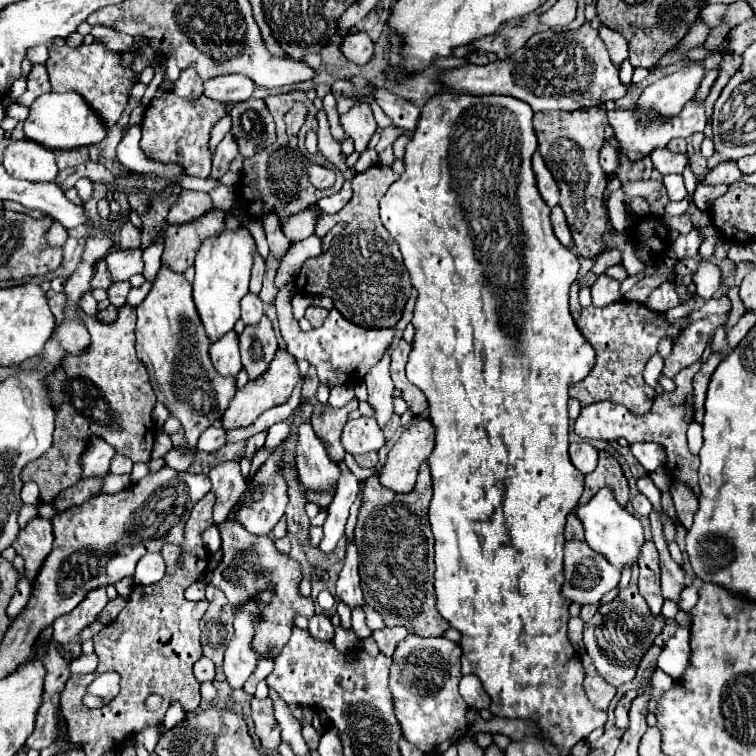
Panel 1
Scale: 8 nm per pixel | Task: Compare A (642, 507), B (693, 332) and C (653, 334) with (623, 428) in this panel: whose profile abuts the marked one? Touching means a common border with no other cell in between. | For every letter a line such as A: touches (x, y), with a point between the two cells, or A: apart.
A: apart
B: touches (685, 367)
C: touches (623, 405)

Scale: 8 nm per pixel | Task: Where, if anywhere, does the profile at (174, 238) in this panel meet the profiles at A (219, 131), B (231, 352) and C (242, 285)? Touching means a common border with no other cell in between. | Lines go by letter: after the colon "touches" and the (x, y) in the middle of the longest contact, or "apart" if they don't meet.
A: apart
B: apart
C: touches (203, 242)

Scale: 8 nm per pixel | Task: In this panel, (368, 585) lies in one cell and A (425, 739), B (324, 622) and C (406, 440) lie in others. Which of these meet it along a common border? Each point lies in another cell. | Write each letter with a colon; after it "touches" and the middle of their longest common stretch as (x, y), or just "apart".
A: touches (425, 636)
B: apart
C: touches (405, 492)

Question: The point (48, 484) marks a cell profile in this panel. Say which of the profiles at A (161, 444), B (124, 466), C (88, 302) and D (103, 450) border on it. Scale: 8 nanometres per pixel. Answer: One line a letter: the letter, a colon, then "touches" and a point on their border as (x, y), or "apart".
A: touches (153, 443)
B: touches (126, 456)
C: touches (86, 312)
D: touches (86, 447)

